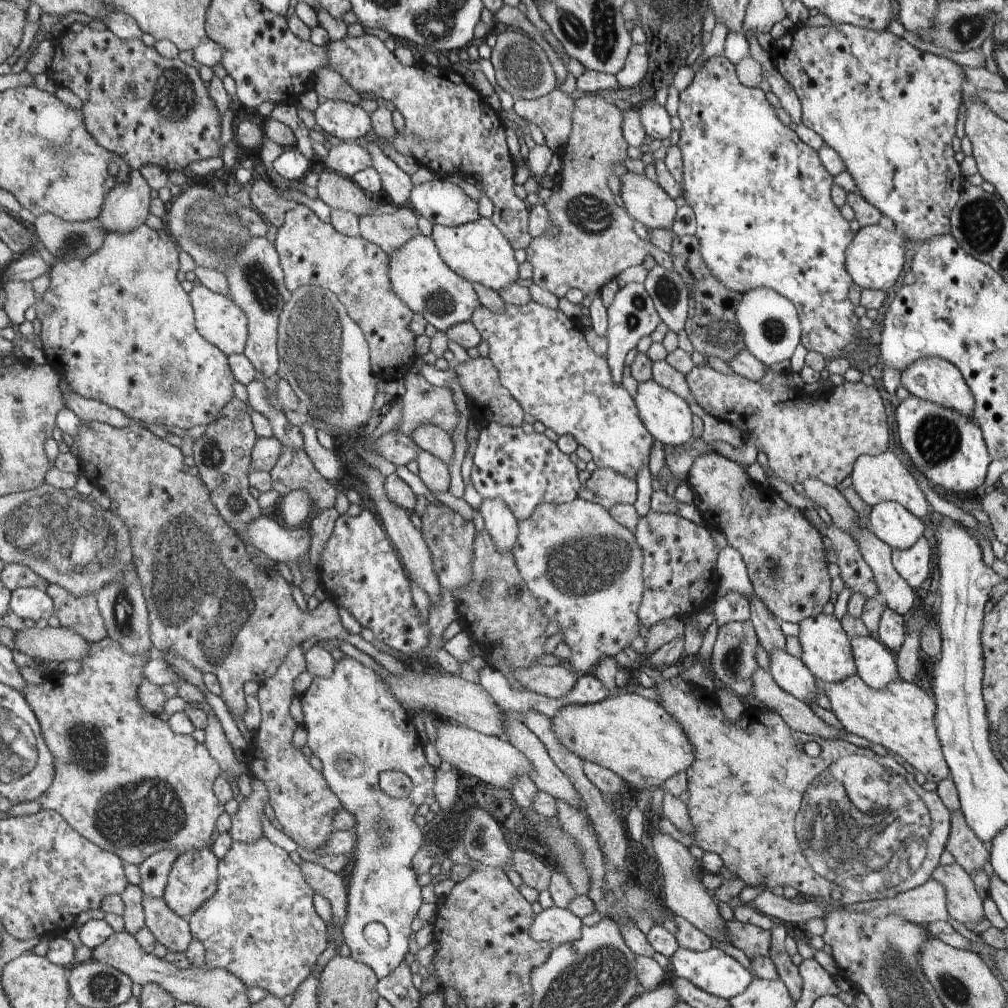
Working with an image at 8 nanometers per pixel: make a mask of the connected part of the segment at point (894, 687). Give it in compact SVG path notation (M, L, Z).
M856 674L850 675L837 683L826 683L825 690L831 704L831 711L836 715L836 718L845 730L856 734L856 736L866 738L872 744L884 746L898 760L908 762L908 764L914 766L915 770L922 772L928 779L932 779L936 783L950 776L950 769L943 755L935 723L935 700L930 698L924 690L914 685L914 683L898 678L889 682L889 685L886 685L883 690L879 691L870 688Z

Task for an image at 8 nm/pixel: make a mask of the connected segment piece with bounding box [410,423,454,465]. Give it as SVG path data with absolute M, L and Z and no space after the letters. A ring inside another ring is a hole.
M432 423L418 425L411 433L412 439L419 450L430 451L433 455L441 458L448 465L452 460L454 452L454 442L450 440L450 436L441 427L437 427Z

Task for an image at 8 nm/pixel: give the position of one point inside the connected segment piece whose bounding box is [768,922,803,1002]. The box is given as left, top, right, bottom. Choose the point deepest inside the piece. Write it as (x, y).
(788, 972)

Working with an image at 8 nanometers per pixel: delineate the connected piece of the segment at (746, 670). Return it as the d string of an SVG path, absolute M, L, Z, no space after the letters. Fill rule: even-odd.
M751 620L732 621L720 626L711 657L708 660L720 682L724 682L730 690L734 690L746 702L751 696L752 673L758 668L755 656L757 644L759 644L759 640Z

